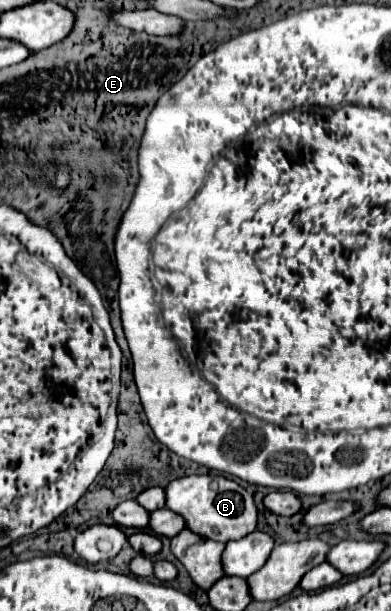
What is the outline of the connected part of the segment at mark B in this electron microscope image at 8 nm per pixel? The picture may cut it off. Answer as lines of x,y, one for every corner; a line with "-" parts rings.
184,476
166,488
166,506
184,516
188,528
216,542
240,540
256,530
258,508
252,494
228,476

